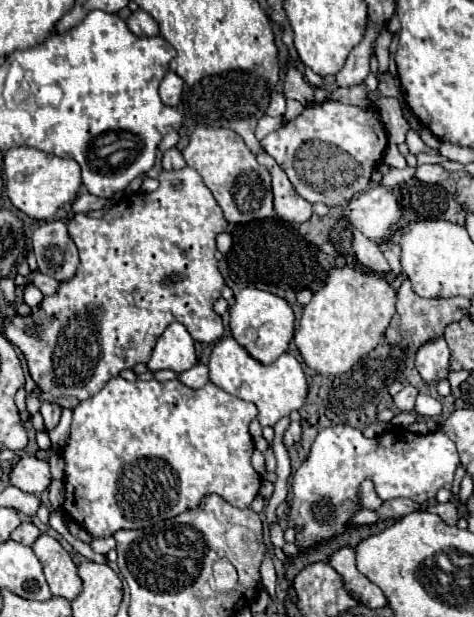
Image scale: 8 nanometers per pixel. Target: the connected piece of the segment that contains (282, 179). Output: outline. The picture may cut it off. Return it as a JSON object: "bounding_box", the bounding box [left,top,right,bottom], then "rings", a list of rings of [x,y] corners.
{"bounding_box":[257,152,313,224],"rings":[[[259,152],[257,160],[261,164],[265,164],[269,168],[271,176],[273,176],[275,212],[287,222],[295,222],[295,224],[307,222],[311,218],[311,214],[313,214],[313,208],[311,208],[311,204],[307,204],[307,200],[303,200],[295,192],[295,188],[287,180],[287,174],[279,168],[279,164],[275,164],[275,160],[271,160],[271,156],[267,156],[265,152]]]}

